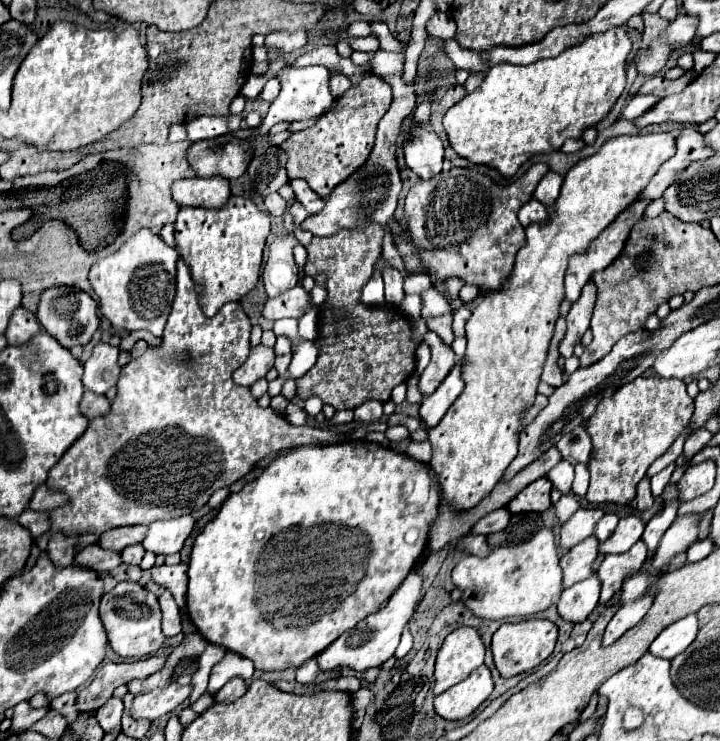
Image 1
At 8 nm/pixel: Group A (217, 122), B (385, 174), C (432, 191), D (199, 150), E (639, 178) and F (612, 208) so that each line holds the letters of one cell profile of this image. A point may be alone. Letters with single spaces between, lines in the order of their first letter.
A
B
C
D
E F

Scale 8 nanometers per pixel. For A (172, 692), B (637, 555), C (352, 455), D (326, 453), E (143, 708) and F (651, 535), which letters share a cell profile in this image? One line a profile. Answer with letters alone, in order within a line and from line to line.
A E
B
C D
F

